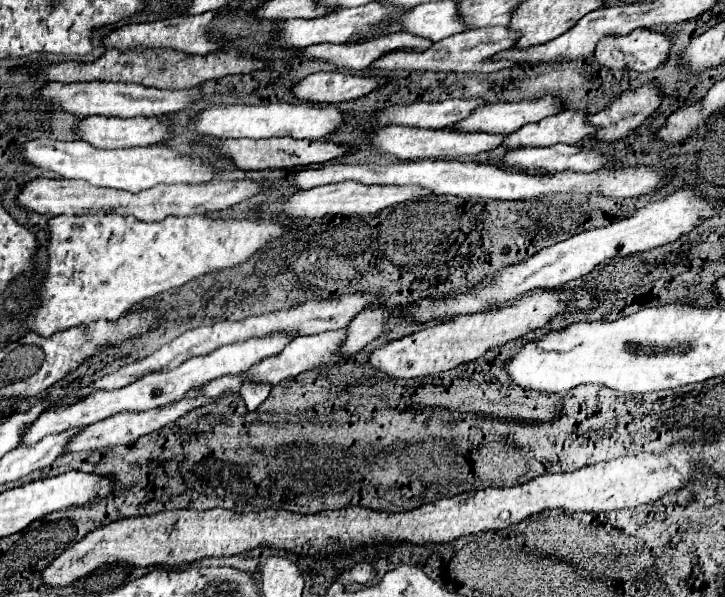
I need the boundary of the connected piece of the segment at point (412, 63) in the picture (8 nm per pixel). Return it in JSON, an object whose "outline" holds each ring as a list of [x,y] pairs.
{"outline":[[[492,26],[492,28],[478,28],[460,32],[456,36],[448,36],[440,42],[434,42],[424,52],[390,52],[388,56],[382,56],[380,60],[370,64],[370,70],[390,70],[390,72],[494,72],[502,68],[510,68],[512,62],[500,60],[490,62],[490,58],[500,52],[514,46],[518,40],[518,34],[508,32],[506,26]]]}

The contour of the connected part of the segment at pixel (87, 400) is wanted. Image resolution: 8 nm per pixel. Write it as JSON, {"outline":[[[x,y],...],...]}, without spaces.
{"outline":[[[272,334],[272,336],[264,336],[264,338],[252,338],[246,340],[242,344],[230,344],[230,346],[222,346],[218,350],[214,350],[212,354],[206,356],[196,356],[186,360],[180,368],[170,370],[170,372],[152,372],[142,376],[140,380],[118,388],[118,390],[100,390],[100,392],[92,392],[72,404],[60,404],[60,406],[50,406],[46,408],[38,420],[34,420],[32,424],[26,426],[26,432],[20,438],[20,446],[30,446],[36,444],[38,440],[42,440],[44,436],[50,434],[60,434],[72,428],[84,428],[88,424],[94,424],[98,420],[104,420],[108,416],[114,416],[116,412],[144,412],[144,410],[152,410],[158,408],[162,404],[170,404],[178,398],[182,398],[190,388],[202,386],[218,376],[224,374],[240,374],[244,370],[248,370],[254,362],[266,358],[266,356],[274,356],[278,352],[282,352],[282,348],[288,344],[288,336],[284,334]]]}

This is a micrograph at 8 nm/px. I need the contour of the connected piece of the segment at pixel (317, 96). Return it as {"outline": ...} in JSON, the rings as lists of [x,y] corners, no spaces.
{"outline":[[[318,72],[294,84],[292,94],[302,102],[324,106],[324,104],[356,100],[372,92],[380,84],[384,84],[384,80],[364,78],[364,76],[346,76],[342,72]]]}

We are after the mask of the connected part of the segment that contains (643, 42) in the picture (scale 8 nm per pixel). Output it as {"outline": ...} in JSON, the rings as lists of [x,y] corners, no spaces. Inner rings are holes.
{"outline":[[[640,28],[628,36],[604,38],[600,48],[594,52],[594,58],[606,68],[630,68],[648,72],[658,68],[666,60],[668,52],[670,42],[664,34]]]}

